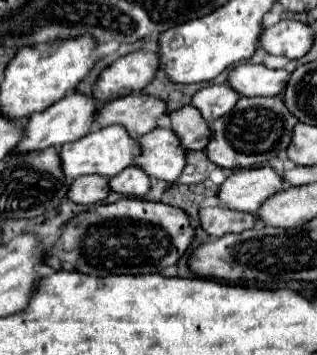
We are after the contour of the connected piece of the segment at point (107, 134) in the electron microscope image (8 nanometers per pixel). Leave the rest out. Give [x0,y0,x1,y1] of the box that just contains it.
[58,125,140,179]

